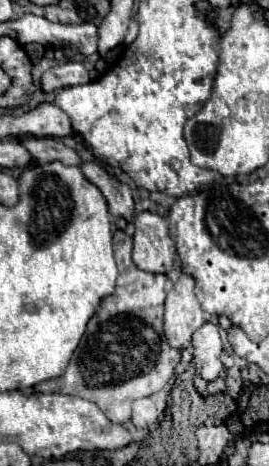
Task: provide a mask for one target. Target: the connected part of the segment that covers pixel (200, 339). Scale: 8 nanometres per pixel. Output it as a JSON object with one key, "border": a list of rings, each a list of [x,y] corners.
{"border":[[[203,323],[193,335],[193,363],[203,379],[217,379],[223,373],[219,325]]]}

